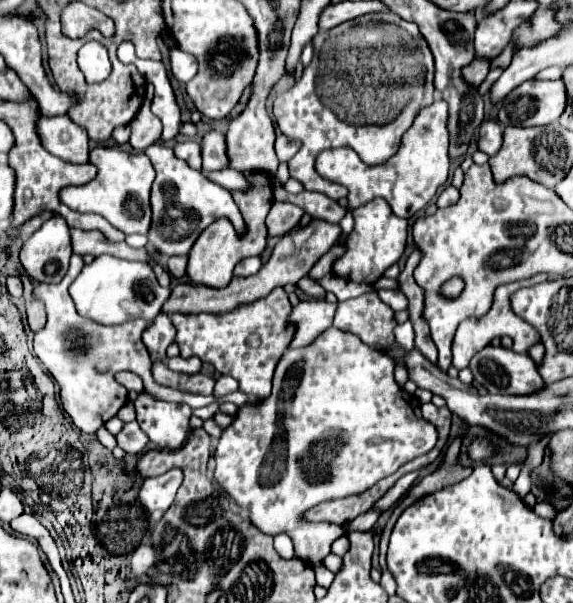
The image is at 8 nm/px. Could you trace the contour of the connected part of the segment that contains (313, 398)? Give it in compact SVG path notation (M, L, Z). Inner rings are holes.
M330 327L324 335L320 335L312 345L302 347L302 349L288 349L276 369L274 375L274 387L272 387L272 395L268 399L264 399L260 405L246 405L236 413L234 423L224 429L220 443L214 451L214 459L216 459L216 469L214 469L214 479L216 483L238 503L238 507L246 509L250 513L250 521L266 535L278 535L278 533L288 533L294 541L294 549L296 549L296 557L300 557L306 563L318 565L324 561L324 557L330 553L330 545L346 535L346 529L340 529L338 525L330 525L330 523L306 523L302 519L302 515L322 503L322 501L332 501L332 499L340 499L340 497L350 497L350 495L358 495L360 491L370 489L374 483L378 483L380 479L396 473L404 463L428 453L438 441L438 431L432 423L424 421L422 413L418 411L418 399L412 395L408 395L394 379L394 359L390 359L386 353L374 351L372 347L366 347L366 343L362 343L358 339L358 335L350 335L348 331L340 331L336 327Z

